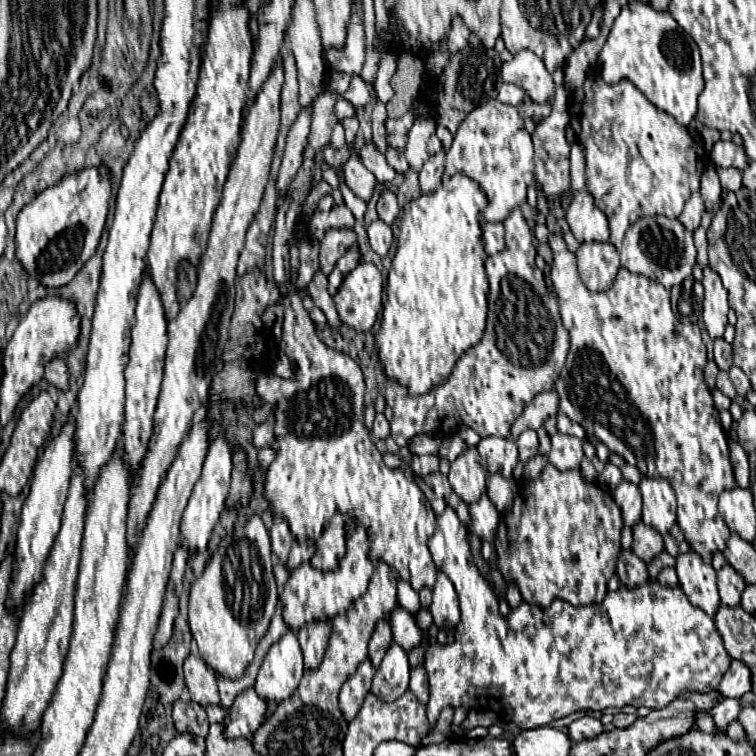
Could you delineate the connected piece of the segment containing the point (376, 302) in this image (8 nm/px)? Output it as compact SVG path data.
M359 263L333 297L339 319L355 331L371 331L381 311L383 277L373 263Z

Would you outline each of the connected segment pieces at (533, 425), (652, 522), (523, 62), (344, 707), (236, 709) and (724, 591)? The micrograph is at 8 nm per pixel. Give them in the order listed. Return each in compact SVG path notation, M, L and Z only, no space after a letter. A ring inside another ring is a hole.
M555 389L551 391L545 391L545 393L539 393L531 403L529 407L525 407L525 411L517 417L517 421L513 423L511 427L511 435L513 439L527 429L539 429L549 417L555 417L557 415L557 409L559 409L559 397L555 395Z
M643 477L639 483L643 495L643 523L655 527L661 535L667 535L675 523L675 493L665 479Z
M523 49L513 57L513 61L503 63L501 77L507 83L523 87L535 103L547 103L553 99L553 79L545 69L543 59L533 51Z
M365 659L357 671L343 683L341 693L339 693L339 709L343 711L343 717L347 721L355 719L359 713L359 707L363 705L363 699L371 691L371 679L375 675L375 669L371 667L369 659Z
M253 687L245 689L241 695L237 695L235 703L229 707L223 719L225 737L227 739L235 739L235 737L251 739L251 733L255 733L265 721L265 711L267 711L267 701L259 697Z
M725 563L723 569L717 571L717 587L719 587L721 603L727 607L737 607L741 603L741 595L747 583L729 563Z

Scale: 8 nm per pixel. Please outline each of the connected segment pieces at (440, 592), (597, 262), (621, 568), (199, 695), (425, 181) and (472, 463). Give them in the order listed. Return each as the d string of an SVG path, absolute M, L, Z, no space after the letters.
M439 571L437 573L437 583L433 587L433 605L431 605L431 615L435 619L435 625L439 629L455 629L461 611L459 611L459 601L453 583Z
M581 243L577 249L581 281L589 291L601 293L611 289L619 271L619 253L609 243Z
M621 551L619 561L617 561L617 575L619 575L621 583L629 589L649 581L645 563L633 551Z
M189 655L185 659L185 683L191 699L199 705L217 705L219 691L215 681L215 671L199 655Z
M441 149L439 153L431 155L429 161L423 165L423 169L419 171L419 185L423 193L431 193L439 187L441 177L443 177L443 167L445 167L445 149Z
M475 447L463 451L463 455L459 455L459 459L451 463L449 483L465 503L473 503L483 495L485 481L487 481L487 469L481 465Z

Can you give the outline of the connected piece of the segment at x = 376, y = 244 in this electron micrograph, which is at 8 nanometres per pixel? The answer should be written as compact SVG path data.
M381 219L373 221L369 225L369 243L373 247L373 251L379 255L379 257L385 257L391 243L393 243L393 233L391 233L391 227L387 223L383 223Z

